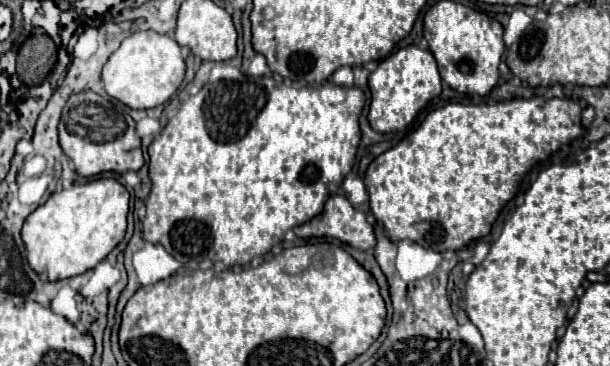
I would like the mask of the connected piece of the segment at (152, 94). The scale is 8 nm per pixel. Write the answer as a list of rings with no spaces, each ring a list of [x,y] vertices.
[[[136,31],[110,55],[102,69],[106,93],[132,109],[152,109],[168,101],[180,87],[186,73],[186,61],[176,39],[156,31]]]

